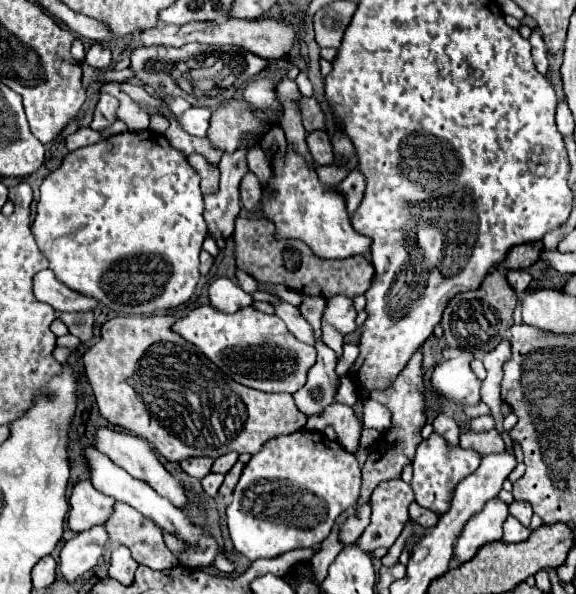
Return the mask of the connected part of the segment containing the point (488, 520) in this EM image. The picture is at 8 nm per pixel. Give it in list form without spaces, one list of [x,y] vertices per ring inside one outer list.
[[[492,498],[484,510],[464,526],[456,546],[454,546],[454,560],[456,564],[468,562],[476,550],[488,542],[496,542],[502,538],[502,522],[508,516],[508,504],[498,498]]]

